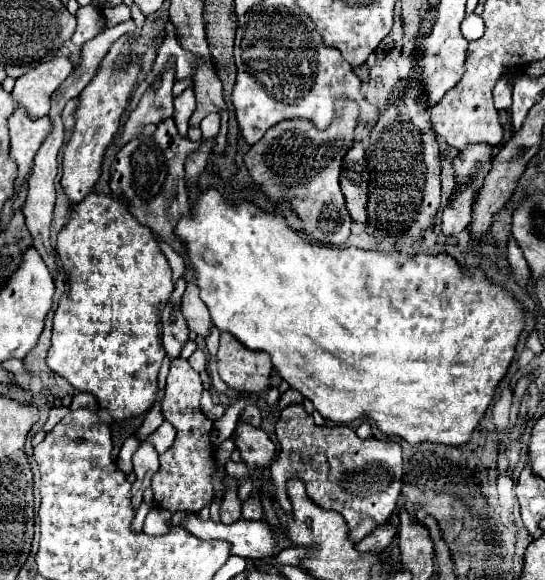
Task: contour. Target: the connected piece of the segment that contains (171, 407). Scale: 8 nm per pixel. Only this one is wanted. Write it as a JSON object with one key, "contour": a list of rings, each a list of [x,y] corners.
{"contour":[[[182,357],[174,359],[170,363],[166,393],[160,407],[164,419],[170,421],[178,433],[170,451],[164,451],[160,455],[160,469],[152,475],[152,491],[154,491],[156,505],[162,509],[170,509],[172,513],[176,511],[198,513],[214,497],[212,473],[216,461],[210,445],[210,431],[214,423],[200,411],[201,396],[200,375],[190,367],[186,359]]]}

